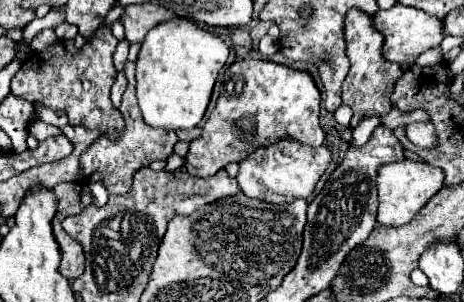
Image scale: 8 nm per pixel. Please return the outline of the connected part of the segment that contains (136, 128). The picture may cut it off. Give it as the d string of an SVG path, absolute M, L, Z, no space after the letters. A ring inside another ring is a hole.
M126 62L124 70L126 70L126 78L128 78L128 86L126 86L126 92L124 92L122 104L120 104L120 112L124 114L126 128L128 128L124 138L120 138L118 142L112 142L108 138L100 136L88 150L84 150L84 154L80 154L82 178L86 182L102 182L110 194L126 194L132 186L132 176L136 174L136 170L140 170L142 166L148 166L154 160L166 160L168 156L174 154L174 144L178 142L176 132L150 128L142 120L142 114L140 114L138 102L136 102L136 92L134 92L134 88L136 88L134 62Z

